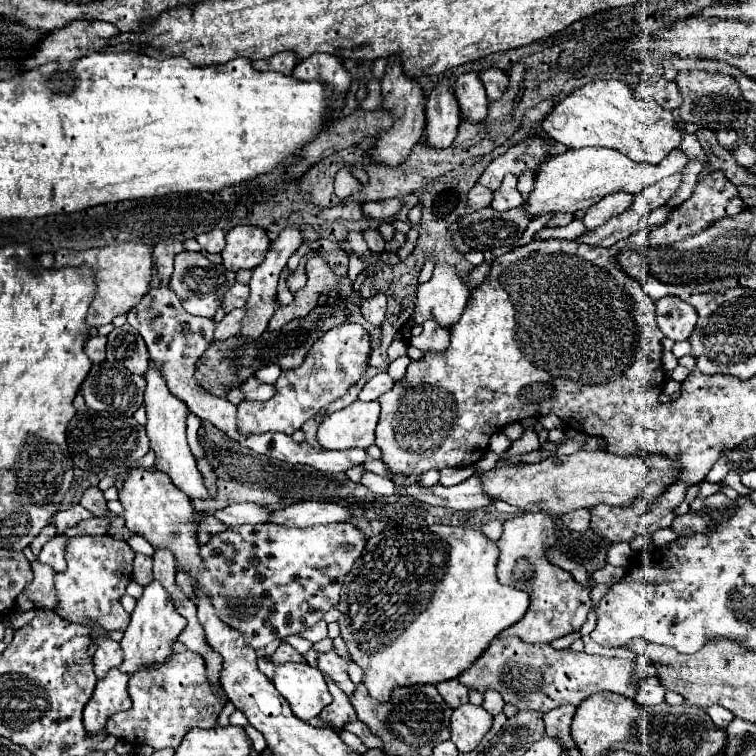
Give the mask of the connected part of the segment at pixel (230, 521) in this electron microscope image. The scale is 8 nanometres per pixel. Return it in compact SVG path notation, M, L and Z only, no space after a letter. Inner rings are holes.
M236 503L212 515L216 515L222 523L234 527L234 525L246 525L246 523L266 523L270 519L270 513L274 511L268 507L260 507L256 503Z

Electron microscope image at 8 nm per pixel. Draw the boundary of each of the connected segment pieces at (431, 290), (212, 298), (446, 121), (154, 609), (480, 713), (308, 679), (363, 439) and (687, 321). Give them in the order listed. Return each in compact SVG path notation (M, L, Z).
M448 263L434 267L430 281L418 285L414 321L422 323L426 319L436 319L442 327L452 327L468 303L470 289Z
M182 251L174 259L174 273L170 279L170 287L176 291L176 295L182 301L182 307L190 315L200 315L212 319L216 309L222 303L224 293L234 285L234 273L228 271L224 265L214 265L210 263L202 253L192 253L192 251Z
M438 83L426 103L426 141L432 147L450 147L460 125L460 109L452 89Z
M152 581L144 585L142 597L136 599L136 609L130 615L130 625L124 631L124 639L120 641L122 651L124 651L124 661L120 665L122 673L134 673L140 667L152 665L152 663L162 663L168 655L172 655L172 641L182 633L186 627L186 619L176 611L168 591L162 587L160 581Z
M466 703L454 709L452 713L452 719L450 719L452 737L450 739L462 753L474 751L490 727L492 727L492 715L484 711L480 705Z
M280 663L274 667L272 683L302 721L320 715L332 699L322 673L310 665Z
M354 401L352 405L324 417L318 429L318 443L324 449L368 449L374 443L378 415L378 401Z
M678 297L656 301L656 321L660 331L672 341L686 341L696 325L696 309Z

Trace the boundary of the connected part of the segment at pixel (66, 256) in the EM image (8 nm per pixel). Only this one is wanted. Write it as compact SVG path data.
M122 241L118 245L96 247L96 249L86 249L86 251L70 251L70 249L56 251L54 267L78 267L82 263L88 263L92 267L96 275L96 283L98 283L98 293L94 301L90 303L88 317L86 317L90 325L90 333L96 335L98 325L112 323L116 315L128 313L144 297L146 289L150 287L152 273L154 273L154 255L152 255L150 245L142 245L136 241Z

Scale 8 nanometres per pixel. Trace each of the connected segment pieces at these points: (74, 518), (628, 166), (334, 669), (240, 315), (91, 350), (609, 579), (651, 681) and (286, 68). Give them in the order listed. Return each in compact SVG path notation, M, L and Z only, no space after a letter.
M72 505L68 509L62 509L58 513L54 513L52 517L52 525L56 527L56 533L66 533L70 527L78 525L84 519L90 519L92 513L88 509L84 509L82 505Z
M582 147L582 149L568 149L566 153L560 153L546 161L540 167L540 173L534 177L534 189L528 195L528 213L530 217L540 217L544 213L574 213L574 211L586 211L590 205L600 201L604 195L626 191L636 195L646 185L652 185L672 173L678 173L686 167L688 155L684 155L682 149L674 149L664 161L658 165L648 163L636 163L630 161L624 153L618 153L616 149L608 147Z
M334 651L320 653L320 657L318 657L318 669L322 673L326 673L332 681L336 681L346 691L346 695L352 695L354 685L348 677L348 665L350 665L350 661L344 657L338 657Z
M234 309L230 315L226 315L226 317L218 323L218 327L216 327L216 331L214 331L214 339L218 341L218 339L228 339L228 337L232 337L232 335L238 335L240 329L242 329L244 317L246 317L246 309Z
M90 337L86 343L86 355L90 357L92 363L102 363L104 361L104 347L106 347L106 337Z
M606 565L602 569L598 569L596 573L592 573L592 579L594 579L594 585L600 585L600 583L618 583L622 577L626 575L626 569L624 567L614 567L614 565Z
M652 675L652 677L646 677L646 681L640 685L640 689L636 693L636 701L640 705L652 707L652 705L658 705L664 701L664 693L666 693L666 687L662 685L662 681L656 675Z
M282 51L268 59L260 59L260 61L252 61L252 63L254 63L254 69L258 69L258 71L278 71L278 73L290 75L298 63L298 55L294 55L294 51Z

